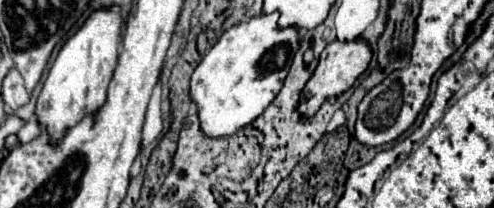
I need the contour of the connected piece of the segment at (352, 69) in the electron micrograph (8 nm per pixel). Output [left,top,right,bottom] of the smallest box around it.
[298,40,372,118]

